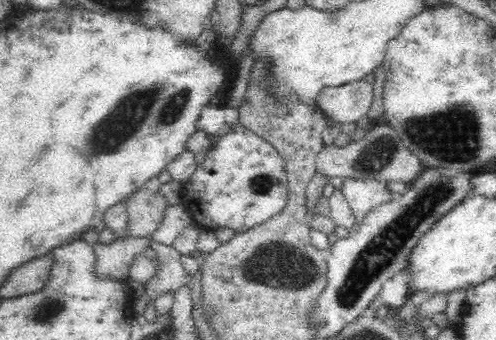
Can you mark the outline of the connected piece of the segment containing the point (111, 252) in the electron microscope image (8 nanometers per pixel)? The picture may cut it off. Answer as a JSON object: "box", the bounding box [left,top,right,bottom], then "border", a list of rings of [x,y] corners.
{"box":[92,236,154,280],"border":[[[130,236],[125,239],[115,239],[110,244],[97,241],[92,244],[98,256],[97,270],[104,275],[112,275],[116,280],[128,280],[128,262],[134,254],[143,252],[151,246],[154,240],[150,236]]]}

